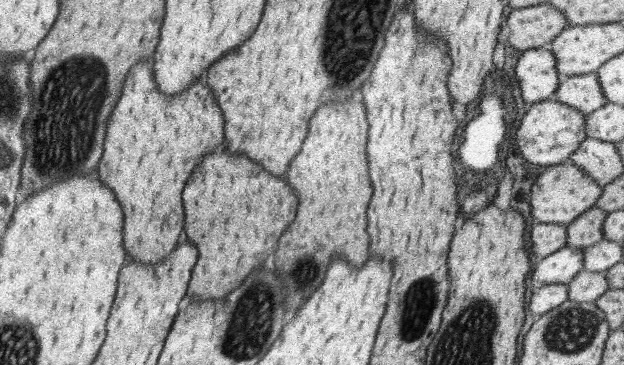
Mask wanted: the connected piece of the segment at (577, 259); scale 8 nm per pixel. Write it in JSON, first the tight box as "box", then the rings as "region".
{"box":[531,246,583,286],"region":[[[565,246],[555,253],[537,260],[537,264],[531,272],[531,280],[535,286],[566,285],[581,269],[583,269],[583,250]]]}

